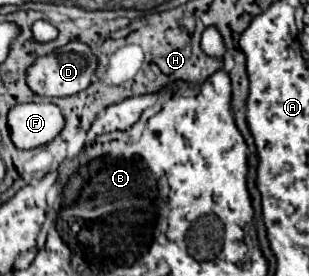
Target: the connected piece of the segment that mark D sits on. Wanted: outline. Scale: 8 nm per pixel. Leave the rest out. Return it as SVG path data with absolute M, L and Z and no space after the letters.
M72 41L60 51L54 51L52 55L46 55L44 59L36 59L36 63L28 69L28 85L34 93L44 97L70 97L80 91L84 91L98 69L98 57L92 53L92 49L86 43Z

